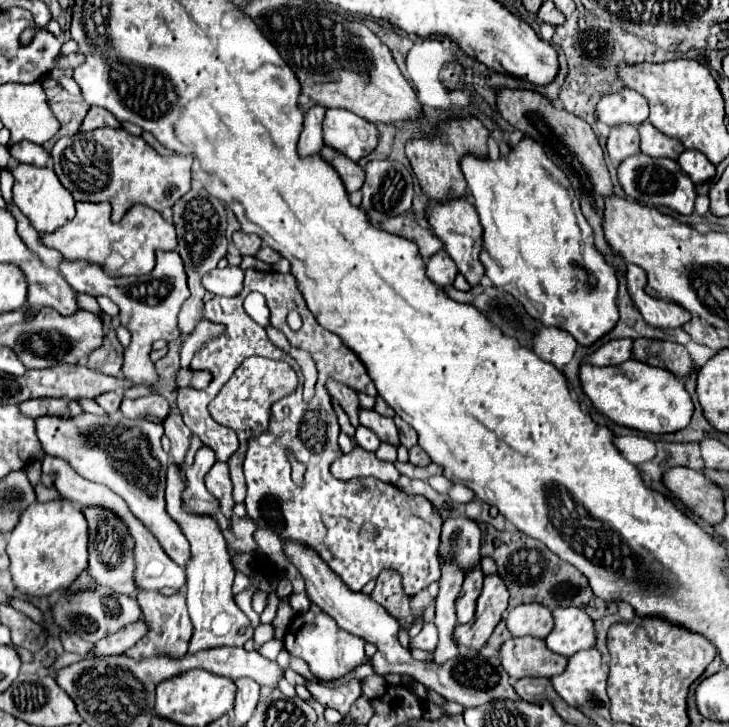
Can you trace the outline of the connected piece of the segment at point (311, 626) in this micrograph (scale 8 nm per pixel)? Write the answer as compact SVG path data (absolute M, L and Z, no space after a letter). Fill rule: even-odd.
M314 604L306 614L298 614L294 618L292 626L288 628L288 632L284 636L286 650L290 654L302 658L310 666L310 672L320 680L340 678L340 676L352 672L354 668L366 664L368 656L364 652L364 644L366 644L364 638L342 630L332 616L328 616L324 610L316 608Z

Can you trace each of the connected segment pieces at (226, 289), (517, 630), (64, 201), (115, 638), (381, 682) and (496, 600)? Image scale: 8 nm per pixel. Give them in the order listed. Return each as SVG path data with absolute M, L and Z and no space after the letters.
M226 266L226 268L214 268L202 278L202 284L208 292L216 296L236 296L242 288L244 270L240 266Z
M520 604L510 608L506 626L512 636L544 638L552 630L552 612L542 604Z
M18 164L10 168L14 176L14 204L26 214L32 222L32 226L38 232L54 232L56 228L64 226L68 220L74 216L74 198L70 192L60 184L58 176L54 174L52 168L40 168L32 164Z
M140 618L134 624L128 624L120 628L116 634L106 636L96 644L96 656L112 656L112 654L124 654L128 648L136 646L138 640L148 632L148 624Z
M372 674L368 678L362 680L362 696L366 698L372 698L372 696L382 696L384 694L384 688L386 688L386 680Z
M486 576L484 588L478 598L476 616L468 624L458 624L452 632L452 638L458 646L480 650L486 646L496 624L502 620L502 614L508 608L508 590L500 576Z

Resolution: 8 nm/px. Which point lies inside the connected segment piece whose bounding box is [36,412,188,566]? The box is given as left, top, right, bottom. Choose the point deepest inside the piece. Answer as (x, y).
(126, 455)

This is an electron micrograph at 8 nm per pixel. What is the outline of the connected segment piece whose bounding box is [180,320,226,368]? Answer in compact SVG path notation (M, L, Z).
M202 320L200 326L196 328L196 332L192 332L192 336L184 342L182 346L182 354L180 354L180 362L184 368L190 366L194 354L198 350L202 350L202 346L214 338L218 338L220 334L224 334L226 326L224 324L218 324L218 322L212 322L212 320Z

